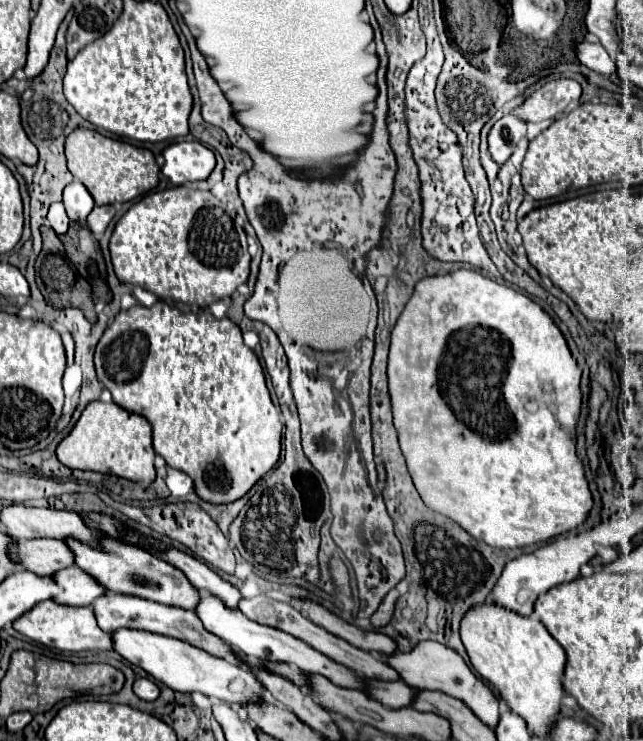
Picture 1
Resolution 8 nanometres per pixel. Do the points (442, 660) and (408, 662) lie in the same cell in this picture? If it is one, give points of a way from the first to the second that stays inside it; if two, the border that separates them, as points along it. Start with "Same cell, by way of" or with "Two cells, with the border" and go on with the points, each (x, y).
Same cell, by way of (425, 663)

